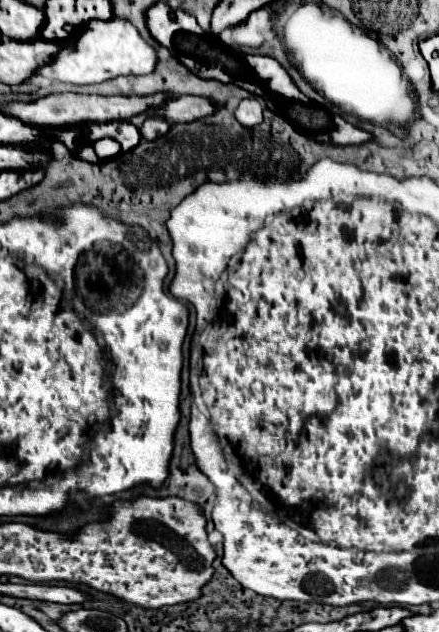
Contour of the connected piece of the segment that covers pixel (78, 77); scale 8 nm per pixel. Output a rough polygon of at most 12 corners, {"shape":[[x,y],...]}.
{"shape":[[120,17],[90,21],[38,75],[102,83],[148,75],[156,49]]}

